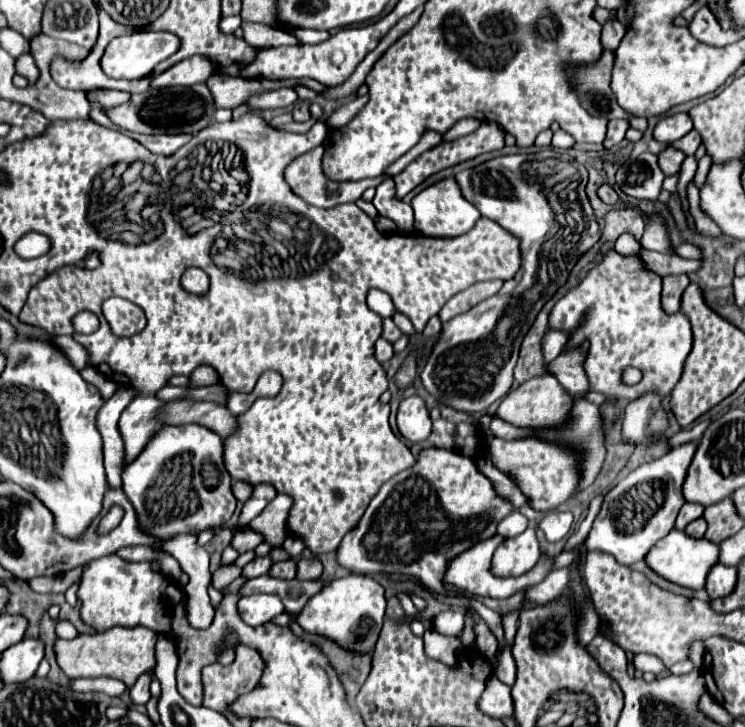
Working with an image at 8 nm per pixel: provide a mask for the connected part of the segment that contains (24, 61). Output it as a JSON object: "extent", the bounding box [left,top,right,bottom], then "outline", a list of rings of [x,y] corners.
{"extent":[15,53,39,83],"outline":[[[23,53],[21,57],[17,57],[17,61],[15,61],[15,69],[17,69],[19,75],[27,77],[29,83],[35,83],[37,77],[39,77],[39,69],[35,67],[35,61],[33,61],[31,53]]]}

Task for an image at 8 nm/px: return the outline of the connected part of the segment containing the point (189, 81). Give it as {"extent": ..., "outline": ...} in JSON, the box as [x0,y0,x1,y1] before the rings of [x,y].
{"extent":[151,55,215,87],"outline":[[[193,55],[185,59],[183,63],[173,65],[155,81],[151,83],[153,87],[175,87],[175,85],[193,85],[193,83],[205,83],[215,71],[214,63],[211,59],[203,55]]]}

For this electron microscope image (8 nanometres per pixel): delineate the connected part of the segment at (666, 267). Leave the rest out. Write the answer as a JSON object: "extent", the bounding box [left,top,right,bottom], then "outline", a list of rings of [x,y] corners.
{"extent":[641,251,701,277],"outline":[[[641,251],[641,257],[647,261],[647,267],[657,273],[659,277],[665,275],[679,275],[679,273],[693,273],[701,269],[701,261],[697,259],[683,259],[677,255],[665,255],[665,253],[655,253],[655,251]]]}

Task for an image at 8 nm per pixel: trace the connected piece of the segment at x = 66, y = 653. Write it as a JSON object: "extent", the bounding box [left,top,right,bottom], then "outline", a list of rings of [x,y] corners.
{"extent":[55,627,157,687],"outline":[[[113,627],[103,633],[81,633],[75,639],[55,639],[57,665],[67,677],[115,677],[133,687],[137,677],[155,667],[157,633],[147,627]]]}

